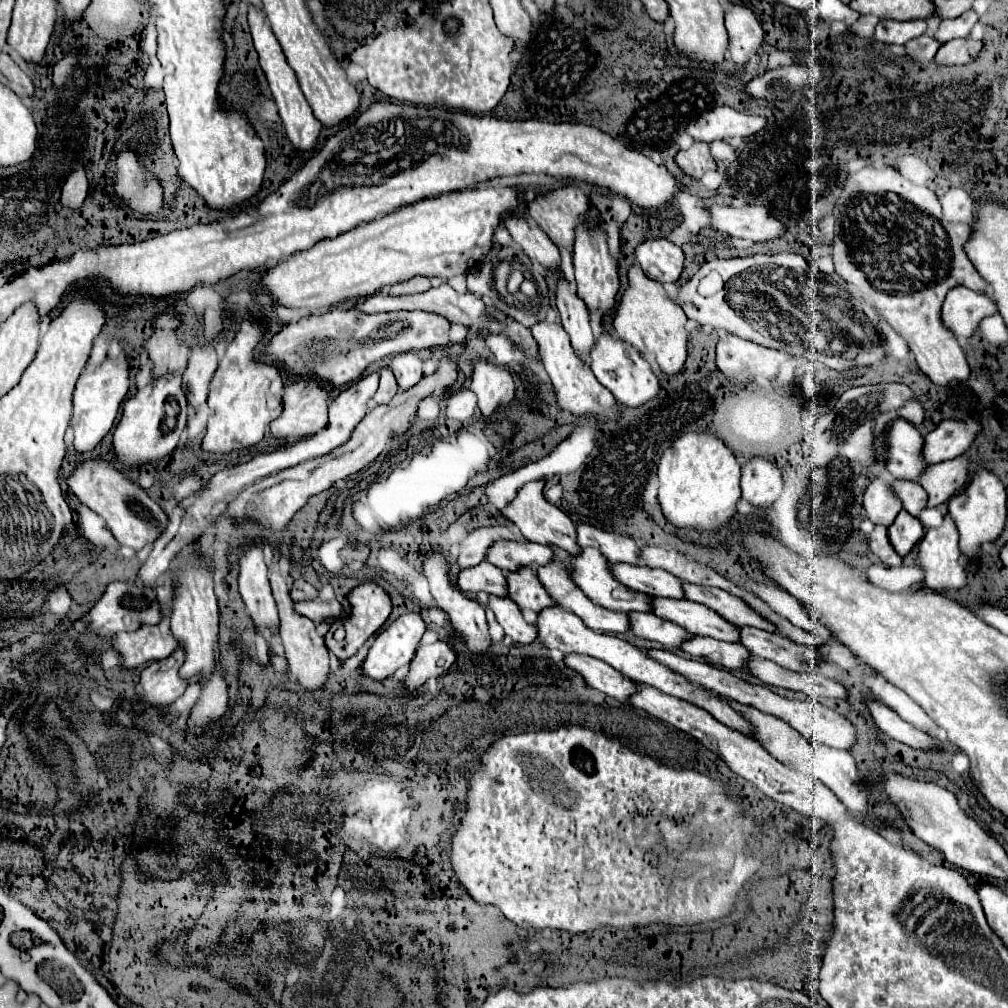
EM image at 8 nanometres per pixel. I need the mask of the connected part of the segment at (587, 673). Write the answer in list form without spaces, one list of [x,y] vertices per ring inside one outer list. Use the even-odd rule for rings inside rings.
[[[565,655],[567,667],[581,673],[583,679],[597,691],[605,693],[611,699],[621,703],[629,703],[629,697],[637,691],[637,683],[615,671],[611,665],[587,657],[587,655]]]

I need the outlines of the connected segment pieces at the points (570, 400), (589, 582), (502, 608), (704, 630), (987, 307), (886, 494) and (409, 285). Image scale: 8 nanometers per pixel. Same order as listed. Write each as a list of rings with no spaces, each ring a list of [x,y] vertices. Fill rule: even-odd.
[[[543,319],[531,327],[531,335],[539,345],[541,361],[553,381],[553,387],[557,391],[557,401],[563,409],[571,411],[573,415],[585,415],[585,417],[597,417],[597,419],[615,419],[617,417],[617,401],[615,397],[595,379],[591,367],[587,361],[579,359],[575,349],[571,347],[569,335],[559,323],[559,319]]]
[[[551,547],[555,551],[555,561],[567,561],[573,565],[573,581],[585,591],[585,595],[595,601],[597,605],[605,607],[605,609],[611,609],[611,611],[639,611],[639,613],[649,613],[651,611],[651,599],[647,595],[641,595],[641,593],[635,593],[623,585],[619,585],[619,581],[611,575],[611,563],[601,555],[601,551],[595,551],[595,549],[583,549],[577,557],[571,557],[569,553],[557,549],[557,547]]]
[[[491,595],[489,597],[489,607],[493,609],[499,625],[505,631],[505,635],[509,635],[513,641],[529,645],[537,639],[537,625],[527,623],[523,619],[517,603],[513,603],[511,599],[501,599],[501,597]]]
[[[653,597],[653,613],[667,621],[679,623],[691,635],[713,637],[727,643],[739,643],[739,627],[721,619],[721,615],[717,615],[713,609],[701,603],[693,603],[687,599]]]
[[[953,287],[943,303],[943,323],[957,337],[971,337],[977,325],[997,313],[995,301],[967,287]]]
[[[873,479],[869,483],[863,495],[863,507],[867,519],[873,525],[885,525],[885,527],[889,527],[895,521],[897,513],[903,509],[903,505],[899,503],[899,499],[893,495],[889,487],[889,481],[883,479]]]
[[[413,277],[409,281],[403,281],[403,283],[397,283],[389,289],[391,295],[411,295],[411,293],[421,293],[421,291],[427,291],[431,289],[433,283],[429,277]]]

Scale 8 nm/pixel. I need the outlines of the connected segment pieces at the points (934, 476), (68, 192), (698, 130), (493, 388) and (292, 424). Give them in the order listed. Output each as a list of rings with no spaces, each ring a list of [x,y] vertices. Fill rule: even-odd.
[[[955,457],[951,461],[943,461],[931,465],[919,477],[919,485],[927,491],[927,507],[937,507],[949,501],[967,481],[967,465],[965,457]]]
[[[75,171],[75,175],[71,173],[69,179],[63,185],[63,193],[61,193],[61,201],[63,205],[71,207],[71,209],[79,209],[81,203],[87,197],[87,179],[83,171]]]
[[[717,107],[705,115],[701,115],[697,121],[687,125],[687,133],[695,141],[711,143],[715,139],[725,137],[751,137],[757,131],[765,127],[765,117],[755,115],[743,115],[741,111],[735,111],[731,107]]]
[[[479,361],[473,369],[471,389],[479,397],[479,409],[485,417],[489,417],[495,407],[509,405],[515,395],[513,377],[505,367],[499,367],[491,361]]]
[[[301,377],[285,387],[285,411],[271,423],[271,435],[289,443],[327,425],[329,391],[315,377]]]

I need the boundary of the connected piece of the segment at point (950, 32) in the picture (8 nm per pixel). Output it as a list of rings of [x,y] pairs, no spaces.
[[[967,11],[957,19],[943,19],[941,27],[935,33],[935,39],[939,43],[947,43],[955,37],[967,37],[977,21],[979,21],[979,15],[975,11]]]

